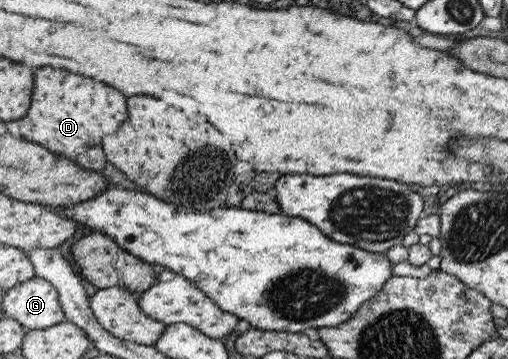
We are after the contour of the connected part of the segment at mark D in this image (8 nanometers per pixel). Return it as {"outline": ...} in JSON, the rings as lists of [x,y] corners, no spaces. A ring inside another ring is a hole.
{"outline":[[[39,68],[33,74],[33,94],[27,116],[19,118],[17,134],[35,144],[45,144],[45,148],[57,156],[73,160],[77,154],[99,144],[103,134],[109,134],[117,124],[127,118],[125,98],[103,84],[89,78],[67,76],[61,70]],[[51,82],[51,88],[49,88]],[[97,106],[97,108],[91,108]]]}

